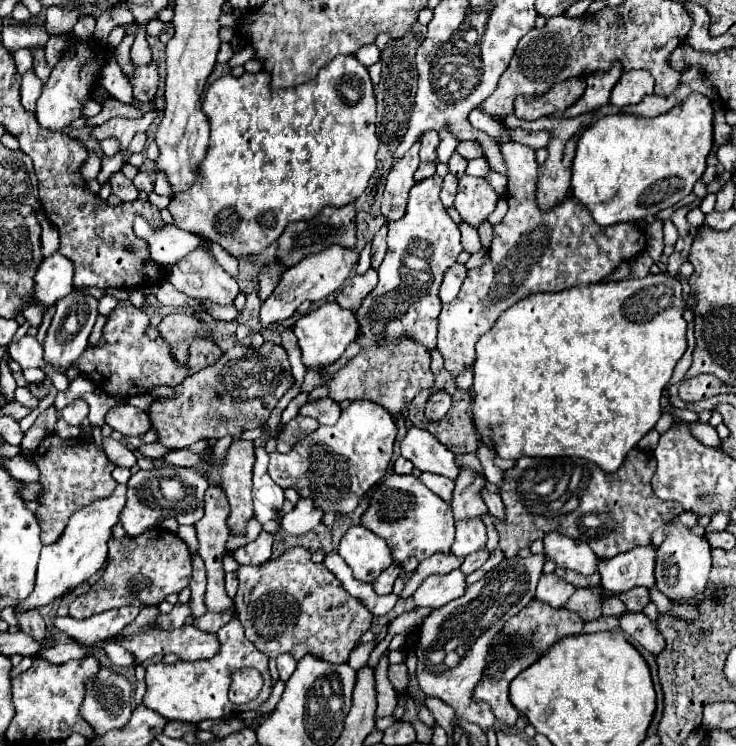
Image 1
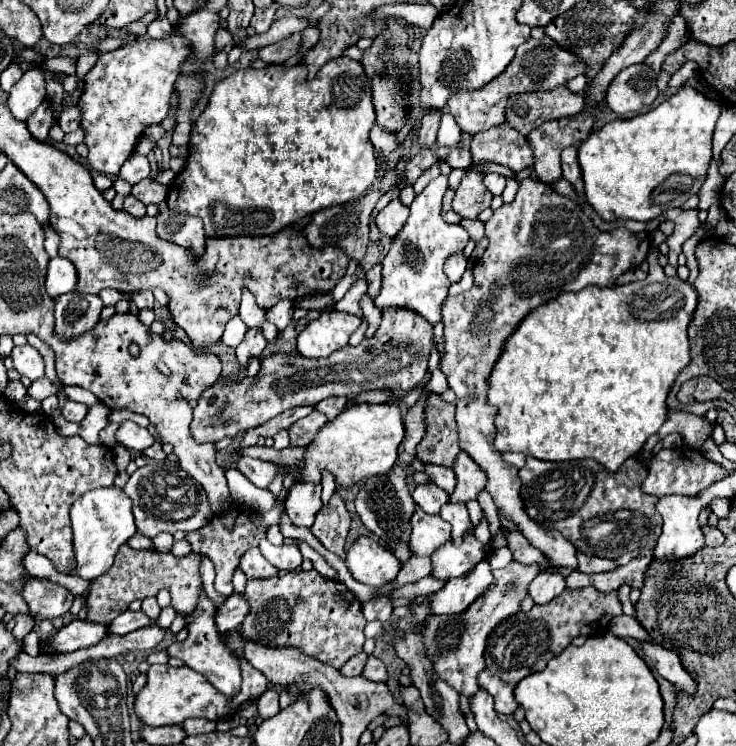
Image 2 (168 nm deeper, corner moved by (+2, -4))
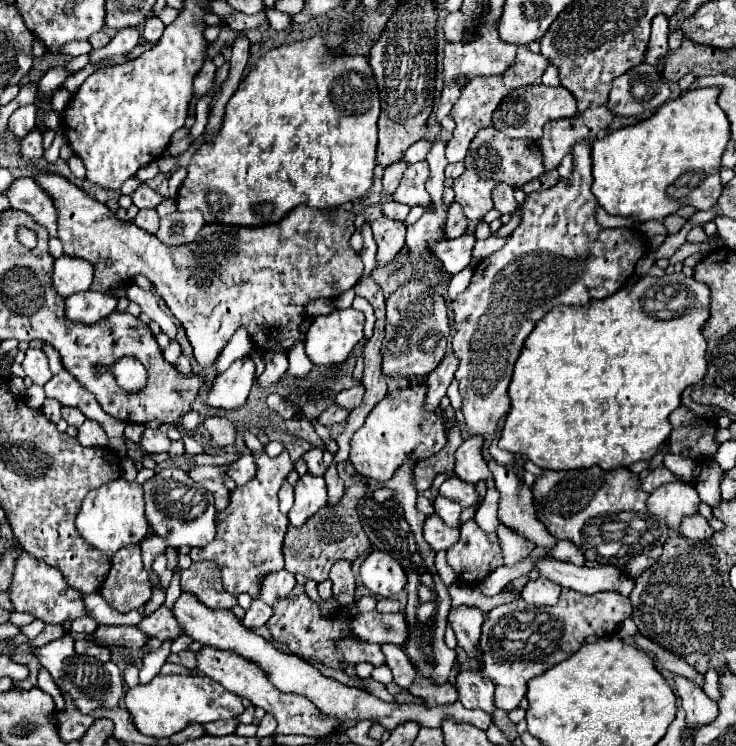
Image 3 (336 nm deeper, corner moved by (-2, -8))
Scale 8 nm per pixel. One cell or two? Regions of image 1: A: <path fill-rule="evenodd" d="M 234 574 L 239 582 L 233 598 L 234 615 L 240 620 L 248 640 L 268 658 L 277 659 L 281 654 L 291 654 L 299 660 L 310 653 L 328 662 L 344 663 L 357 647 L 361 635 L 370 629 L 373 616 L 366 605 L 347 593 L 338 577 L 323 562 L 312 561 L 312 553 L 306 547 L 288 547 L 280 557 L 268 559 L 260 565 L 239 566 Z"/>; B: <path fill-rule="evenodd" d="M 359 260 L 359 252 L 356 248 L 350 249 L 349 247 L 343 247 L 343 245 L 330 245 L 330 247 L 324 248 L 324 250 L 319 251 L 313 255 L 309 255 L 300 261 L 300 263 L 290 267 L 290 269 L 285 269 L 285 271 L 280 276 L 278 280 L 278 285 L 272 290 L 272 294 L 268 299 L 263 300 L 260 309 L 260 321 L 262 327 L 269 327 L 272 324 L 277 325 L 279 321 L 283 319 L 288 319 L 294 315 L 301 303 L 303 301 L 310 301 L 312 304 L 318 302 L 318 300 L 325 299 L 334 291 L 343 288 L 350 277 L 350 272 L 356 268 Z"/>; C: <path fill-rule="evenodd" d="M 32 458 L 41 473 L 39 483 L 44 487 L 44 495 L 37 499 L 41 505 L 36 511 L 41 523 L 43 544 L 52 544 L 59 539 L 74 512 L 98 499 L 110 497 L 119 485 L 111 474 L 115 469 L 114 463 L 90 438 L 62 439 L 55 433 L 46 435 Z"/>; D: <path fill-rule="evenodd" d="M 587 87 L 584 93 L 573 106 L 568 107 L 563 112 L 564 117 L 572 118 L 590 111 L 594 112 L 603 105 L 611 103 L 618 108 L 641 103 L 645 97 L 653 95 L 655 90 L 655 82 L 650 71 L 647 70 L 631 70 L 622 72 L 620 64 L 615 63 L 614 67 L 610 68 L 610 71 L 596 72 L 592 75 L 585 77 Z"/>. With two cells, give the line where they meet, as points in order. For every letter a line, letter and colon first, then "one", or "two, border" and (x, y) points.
A: one
B: one
C: one
D: two, border (623, 72), (611, 88), (609, 102)

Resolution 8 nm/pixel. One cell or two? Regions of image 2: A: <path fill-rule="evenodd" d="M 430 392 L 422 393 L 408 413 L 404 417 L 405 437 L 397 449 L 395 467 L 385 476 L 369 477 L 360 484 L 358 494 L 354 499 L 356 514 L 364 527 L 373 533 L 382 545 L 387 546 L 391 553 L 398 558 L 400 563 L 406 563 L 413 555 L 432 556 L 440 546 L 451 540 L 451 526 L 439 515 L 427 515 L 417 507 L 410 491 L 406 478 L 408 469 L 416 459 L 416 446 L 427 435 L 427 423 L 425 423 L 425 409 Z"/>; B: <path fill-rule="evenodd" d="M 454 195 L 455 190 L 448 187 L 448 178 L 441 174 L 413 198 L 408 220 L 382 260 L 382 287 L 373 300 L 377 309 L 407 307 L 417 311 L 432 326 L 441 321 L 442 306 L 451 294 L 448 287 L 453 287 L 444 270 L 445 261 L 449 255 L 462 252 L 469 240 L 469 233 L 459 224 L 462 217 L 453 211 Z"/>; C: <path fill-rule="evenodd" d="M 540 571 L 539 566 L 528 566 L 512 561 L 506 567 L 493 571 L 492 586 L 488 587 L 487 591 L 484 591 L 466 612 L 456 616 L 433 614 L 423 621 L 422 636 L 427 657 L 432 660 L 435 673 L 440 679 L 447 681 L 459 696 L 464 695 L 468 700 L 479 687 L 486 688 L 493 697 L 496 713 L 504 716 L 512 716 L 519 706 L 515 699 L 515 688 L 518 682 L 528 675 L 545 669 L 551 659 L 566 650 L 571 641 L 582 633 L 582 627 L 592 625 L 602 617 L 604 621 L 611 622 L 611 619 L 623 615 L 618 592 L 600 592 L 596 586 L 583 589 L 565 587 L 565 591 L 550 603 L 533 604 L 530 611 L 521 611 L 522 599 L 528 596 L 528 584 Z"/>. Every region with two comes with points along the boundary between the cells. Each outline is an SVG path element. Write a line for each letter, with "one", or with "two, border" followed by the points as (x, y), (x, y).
A: two, border (416, 506), (410, 517), (409, 546), (413, 554)
B: two, border (448, 187), (442, 196), (441, 216), (448, 223), (458, 224)
C: two, border (520, 610), (506, 615), (488, 633), (483, 651), (484, 667), (477, 675), (479, 686)

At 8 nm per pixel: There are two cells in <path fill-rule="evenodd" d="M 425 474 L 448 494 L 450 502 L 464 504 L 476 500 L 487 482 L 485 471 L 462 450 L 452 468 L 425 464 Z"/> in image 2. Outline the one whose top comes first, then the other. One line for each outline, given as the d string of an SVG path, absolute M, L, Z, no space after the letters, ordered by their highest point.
M462 450L451 469L456 475L457 483L454 492L449 496L449 501L467 504L470 500L476 500L486 486L485 471Z
M425 464L425 474L430 477L434 485L440 487L448 496L454 492L457 480L451 468Z

